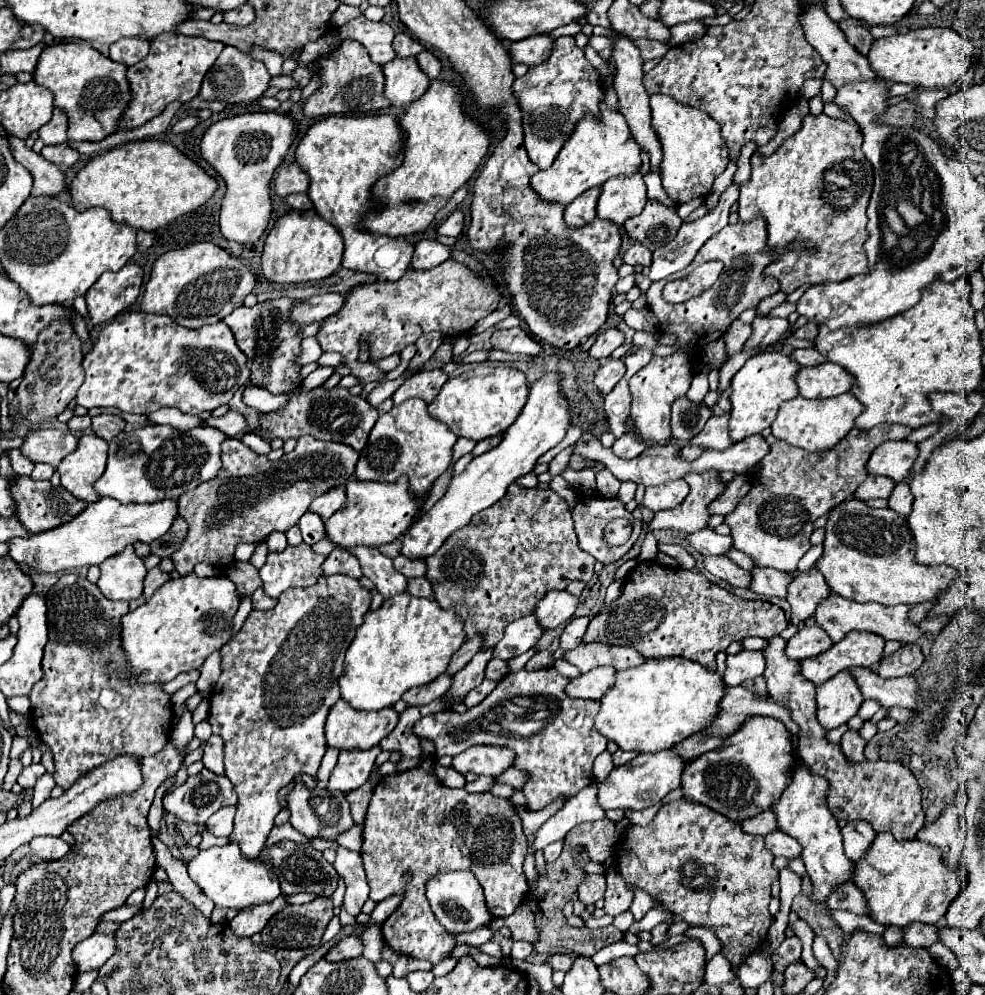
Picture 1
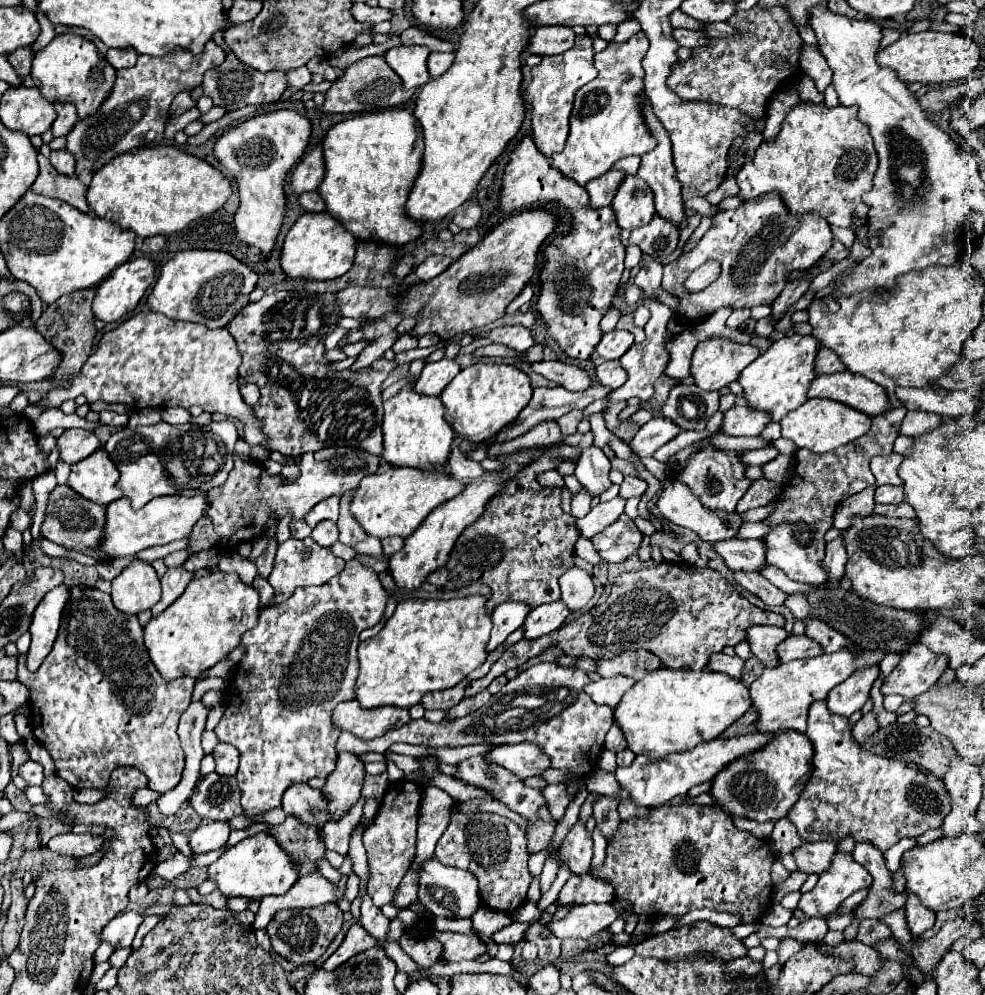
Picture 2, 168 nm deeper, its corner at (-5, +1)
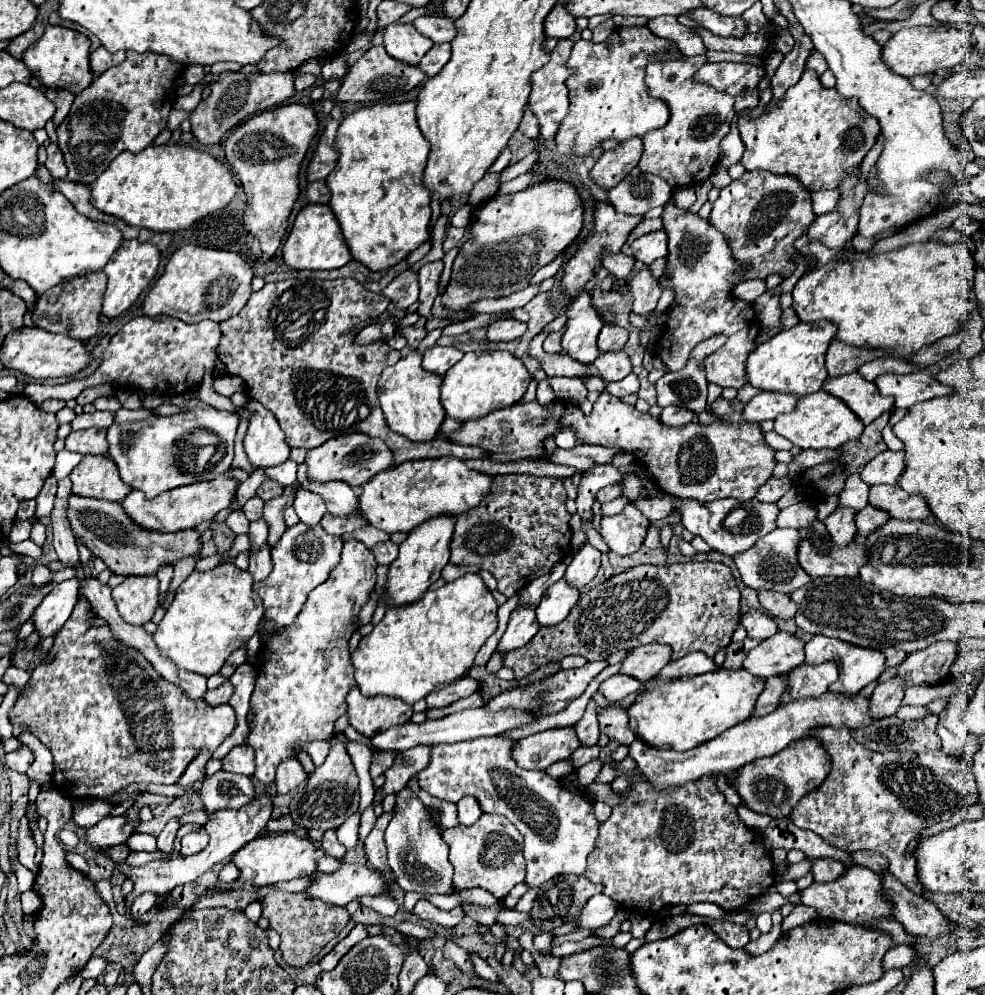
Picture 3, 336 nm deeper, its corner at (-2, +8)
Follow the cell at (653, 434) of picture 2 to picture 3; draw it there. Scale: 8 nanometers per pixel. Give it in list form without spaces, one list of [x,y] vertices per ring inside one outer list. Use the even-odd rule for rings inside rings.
[[[665,407],[659,419],[661,419],[663,425],[669,425],[669,427],[681,427],[681,425],[691,423],[693,417],[695,417],[695,413],[689,411],[689,409],[685,409],[685,407]]]

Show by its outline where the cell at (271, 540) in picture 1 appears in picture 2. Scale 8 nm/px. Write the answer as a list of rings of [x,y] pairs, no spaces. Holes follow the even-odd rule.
[[[290,514],[280,519],[276,528],[276,540],[278,543],[282,543],[291,537],[290,528],[289,528],[291,520],[292,516],[290,516]]]

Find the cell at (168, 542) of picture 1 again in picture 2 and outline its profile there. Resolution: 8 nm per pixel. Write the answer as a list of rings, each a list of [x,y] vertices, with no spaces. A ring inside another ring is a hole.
[[[200,518],[196,522],[196,528],[192,528],[192,534],[188,536],[188,548],[190,552],[200,552],[200,550],[206,550],[206,548],[212,548],[218,544],[218,538],[216,538],[216,532],[212,528],[212,522],[208,518]]]

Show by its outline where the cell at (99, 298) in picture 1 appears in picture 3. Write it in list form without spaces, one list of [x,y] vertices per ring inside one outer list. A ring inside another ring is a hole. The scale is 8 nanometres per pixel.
[[[137,239],[123,241],[121,247],[115,251],[113,259],[103,269],[109,277],[105,299],[103,299],[103,315],[113,319],[123,311],[127,311],[139,299],[139,295],[149,287],[149,283],[157,275],[159,263],[161,263],[161,253],[153,243],[139,243]]]

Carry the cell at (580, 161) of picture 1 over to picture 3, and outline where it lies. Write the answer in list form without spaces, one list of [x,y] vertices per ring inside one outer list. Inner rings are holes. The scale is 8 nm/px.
[[[617,27],[603,43],[577,41],[573,45],[567,67],[577,67],[567,77],[569,89],[569,113],[557,131],[557,149],[561,153],[589,155],[603,139],[613,137],[625,141],[631,137],[643,137],[651,129],[659,129],[669,121],[669,107],[665,101],[649,95],[645,85],[645,67],[649,57],[667,59],[679,57],[667,39],[659,39],[647,27]]]

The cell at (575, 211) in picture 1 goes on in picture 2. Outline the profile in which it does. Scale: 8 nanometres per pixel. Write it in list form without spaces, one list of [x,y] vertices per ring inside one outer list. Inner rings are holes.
[[[612,168],[602,178],[596,178],[592,182],[588,182],[586,190],[590,194],[590,208],[610,206],[610,202],[614,200],[614,194],[616,194],[622,178],[624,178],[624,174],[620,170]]]

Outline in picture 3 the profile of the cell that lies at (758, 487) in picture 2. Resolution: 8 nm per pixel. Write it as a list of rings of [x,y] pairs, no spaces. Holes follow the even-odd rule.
[[[771,477],[769,483],[763,485],[763,487],[757,491],[755,499],[765,501],[765,503],[777,503],[777,501],[789,491],[789,487],[791,487],[791,479],[789,479],[789,477],[785,477],[785,479],[775,479],[775,477]]]

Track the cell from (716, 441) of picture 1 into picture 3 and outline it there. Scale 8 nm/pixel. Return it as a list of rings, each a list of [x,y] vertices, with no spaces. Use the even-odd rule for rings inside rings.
[[[761,391],[759,395],[755,395],[743,411],[743,417],[747,421],[767,421],[767,419],[775,419],[781,413],[789,413],[795,409],[799,399],[793,399],[793,395],[773,395],[773,391]]]

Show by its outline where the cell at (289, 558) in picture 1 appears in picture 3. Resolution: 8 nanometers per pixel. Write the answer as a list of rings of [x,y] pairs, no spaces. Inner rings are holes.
[[[297,523],[295,527],[289,527],[281,535],[277,545],[271,549],[271,557],[273,557],[271,575],[265,581],[253,585],[255,593],[263,599],[263,607],[265,607],[263,621],[275,623],[273,629],[259,627],[259,631],[257,631],[259,641],[265,641],[265,639],[277,635],[281,629],[289,627],[295,621],[295,617],[301,613],[301,609],[307,601],[307,595],[317,585],[327,581],[331,569],[341,559],[341,547],[343,547],[343,539],[325,533],[321,525],[309,527],[305,523]]]

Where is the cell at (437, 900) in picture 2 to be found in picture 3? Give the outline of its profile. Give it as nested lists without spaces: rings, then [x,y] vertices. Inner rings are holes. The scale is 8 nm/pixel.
[[[405,785],[395,799],[393,817],[385,831],[385,845],[387,845],[387,861],[399,887],[417,893],[447,893],[453,883],[453,867],[447,859],[449,845],[443,843],[441,829],[431,821],[427,807],[421,803],[417,793]]]

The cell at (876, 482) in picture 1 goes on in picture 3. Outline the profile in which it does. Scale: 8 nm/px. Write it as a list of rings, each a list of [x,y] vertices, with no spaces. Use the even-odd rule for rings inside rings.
[[[873,485],[869,491],[869,505],[901,521],[929,521],[933,517],[923,495],[907,493],[899,485]]]

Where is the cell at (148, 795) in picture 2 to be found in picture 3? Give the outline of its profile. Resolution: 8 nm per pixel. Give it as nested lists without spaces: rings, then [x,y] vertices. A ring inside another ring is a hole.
[[[101,799],[85,801],[85,803],[73,807],[73,821],[75,821],[81,829],[89,829],[89,827],[93,827],[101,817],[109,815],[111,809],[113,809],[113,805],[109,805],[107,801],[101,801]]]

